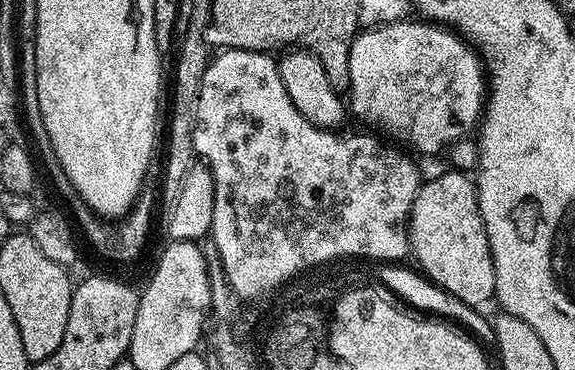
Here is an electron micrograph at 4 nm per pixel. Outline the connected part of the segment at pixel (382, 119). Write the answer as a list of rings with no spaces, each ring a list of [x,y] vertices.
[[[422,18],[405,19],[400,23],[385,24],[383,27],[361,31],[358,36],[355,37],[352,44],[352,51],[349,54],[349,78],[348,104],[353,116],[355,114],[356,117],[368,125],[380,129],[381,131],[378,129],[374,130],[379,131],[381,135],[389,139],[394,138],[396,140],[394,141],[395,143],[401,144],[400,142],[404,142],[406,145],[415,148],[418,154],[438,154],[443,150],[449,149],[451,144],[463,139],[465,132],[462,131],[470,127],[473,129],[475,125],[481,121],[488,95],[488,73],[478,49],[475,48],[469,40],[459,36],[457,31],[445,26],[439,26],[433,22],[427,22]]]

